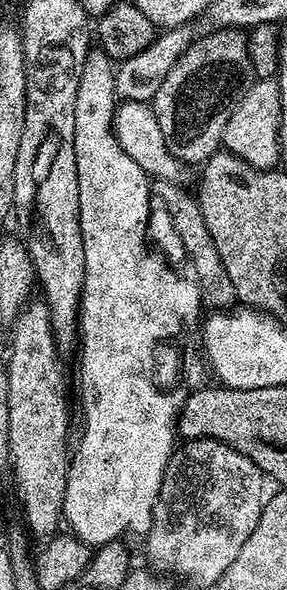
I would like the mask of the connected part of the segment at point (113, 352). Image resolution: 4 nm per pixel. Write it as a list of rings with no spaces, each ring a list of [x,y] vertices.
[[[92,48],[88,54],[83,71],[79,77],[77,88],[77,100],[75,101],[75,132],[73,134],[73,146],[77,152],[77,186],[79,188],[79,219],[81,220],[81,236],[85,244],[85,280],[83,281],[83,294],[79,298],[79,334],[83,351],[79,354],[79,406],[83,409],[83,431],[79,434],[79,451],[70,455],[71,467],[67,473],[67,487],[65,488],[65,500],[63,518],[68,529],[92,548],[106,546],[126,537],[127,533],[137,534],[144,537],[152,526],[152,512],[155,507],[159,489],[162,486],[163,474],[170,462],[172,454],[177,449],[177,419],[183,407],[185,394],[179,388],[160,389],[154,378],[154,356],[158,348],[170,343],[177,337],[190,322],[198,323],[201,318],[201,290],[194,281],[186,282],[171,266],[166,266],[153,251],[147,247],[147,221],[151,218],[151,202],[153,203],[152,183],[149,176],[140,166],[133,164],[133,159],[121,146],[113,123],[115,121],[115,107],[117,97],[115,93],[115,71],[113,59],[101,48]]]

